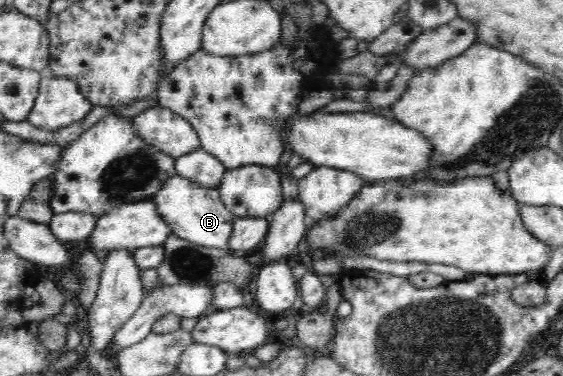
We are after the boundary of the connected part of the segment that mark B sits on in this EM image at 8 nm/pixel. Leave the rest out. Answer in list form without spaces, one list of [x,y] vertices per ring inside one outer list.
[[[175,174],[167,180],[167,184],[161,190],[154,192],[151,199],[157,203],[161,217],[179,238],[205,247],[227,249],[236,217],[223,204],[217,187],[202,187],[192,183],[188,178]]]

